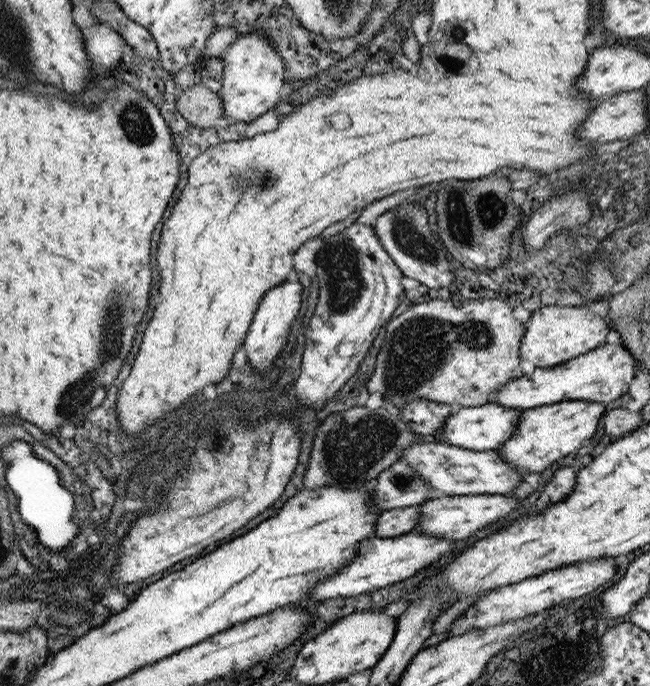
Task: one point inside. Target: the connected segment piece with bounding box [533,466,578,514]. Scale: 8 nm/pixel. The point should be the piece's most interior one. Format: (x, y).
(563, 482)

